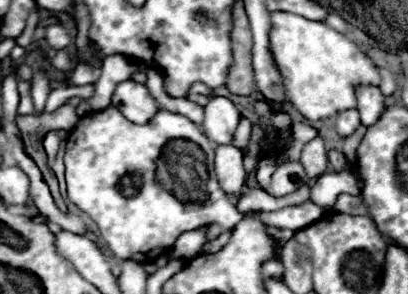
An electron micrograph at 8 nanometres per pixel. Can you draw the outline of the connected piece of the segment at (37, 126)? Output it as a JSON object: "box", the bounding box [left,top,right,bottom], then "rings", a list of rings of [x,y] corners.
{"box":[17,105,79,213],"rings":[[[63,105],[53,113],[41,113],[41,115],[21,115],[17,119],[19,131],[21,131],[21,139],[25,143],[25,151],[35,159],[35,163],[39,165],[45,181],[51,187],[51,195],[57,203],[57,207],[67,213],[67,205],[59,193],[59,181],[53,173],[53,169],[47,163],[47,153],[43,149],[43,139],[49,131],[59,131],[59,129],[67,129],[67,125],[77,125],[79,117],[75,113],[75,109],[71,105]]]}

